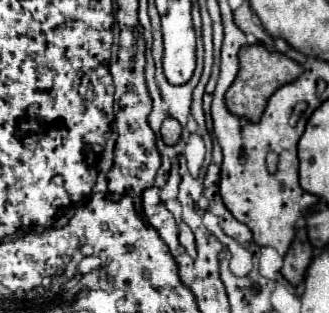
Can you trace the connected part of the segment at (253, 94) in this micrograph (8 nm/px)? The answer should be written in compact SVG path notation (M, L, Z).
M261 44L243 46L241 52L239 52L239 74L237 74L235 82L229 86L229 90L225 94L225 104L235 116L257 122L261 118L263 110L265 110L265 100L269 100L269 96L279 86L293 82L301 74L303 74L301 64L297 64L295 60L287 58L285 54L281 54L281 52L273 50L273 48L265 48Z

